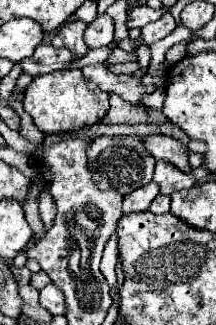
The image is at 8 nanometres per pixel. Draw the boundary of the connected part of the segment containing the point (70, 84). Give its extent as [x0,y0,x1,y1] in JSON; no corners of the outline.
[23,69,109,133]

